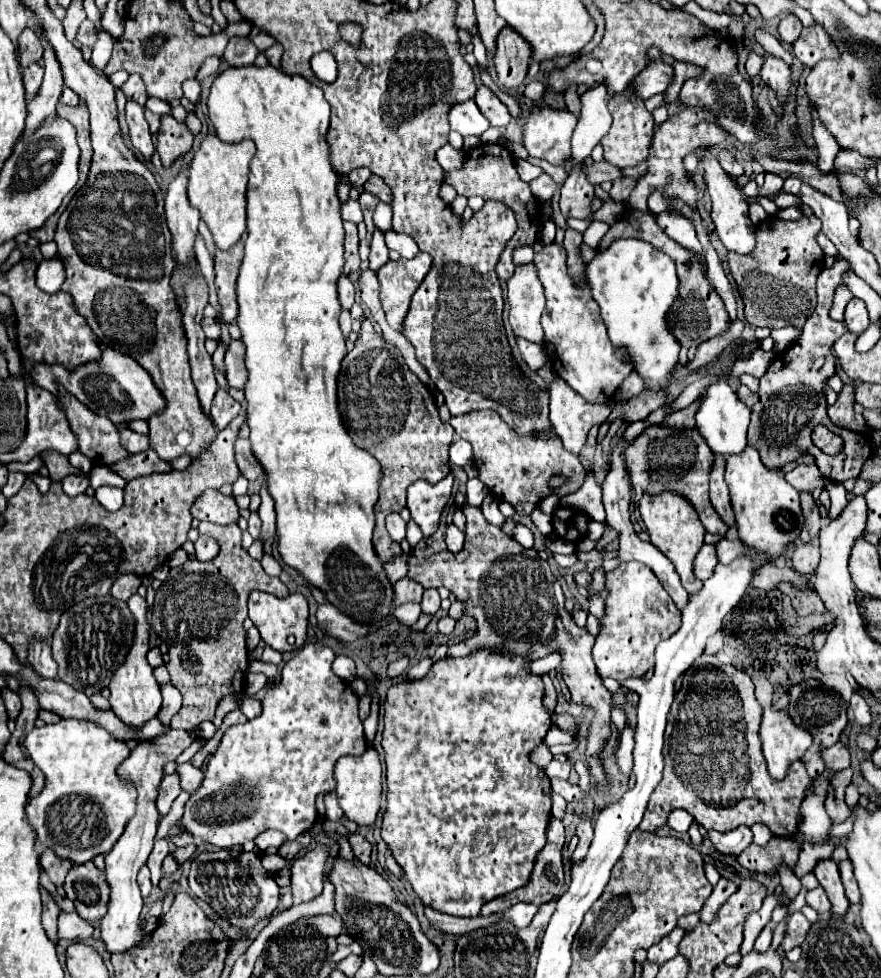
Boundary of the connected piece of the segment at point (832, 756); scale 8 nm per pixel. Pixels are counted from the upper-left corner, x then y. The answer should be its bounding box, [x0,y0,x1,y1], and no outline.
[822,742,850,776]

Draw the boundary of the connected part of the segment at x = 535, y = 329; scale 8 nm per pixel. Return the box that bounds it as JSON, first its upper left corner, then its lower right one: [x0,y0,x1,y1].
[508,266,545,344]

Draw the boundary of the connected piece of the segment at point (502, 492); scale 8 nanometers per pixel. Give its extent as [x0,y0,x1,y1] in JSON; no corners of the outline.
[452,410,586,516]

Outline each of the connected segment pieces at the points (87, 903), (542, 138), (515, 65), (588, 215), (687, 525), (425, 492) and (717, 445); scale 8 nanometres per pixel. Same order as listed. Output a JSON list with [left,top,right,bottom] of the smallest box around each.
[[64,862,110,922],[524,110,578,166],[494,28,530,88],[560,166,594,220],[638,492,706,594],[408,474,454,538],[696,378,750,454]]

